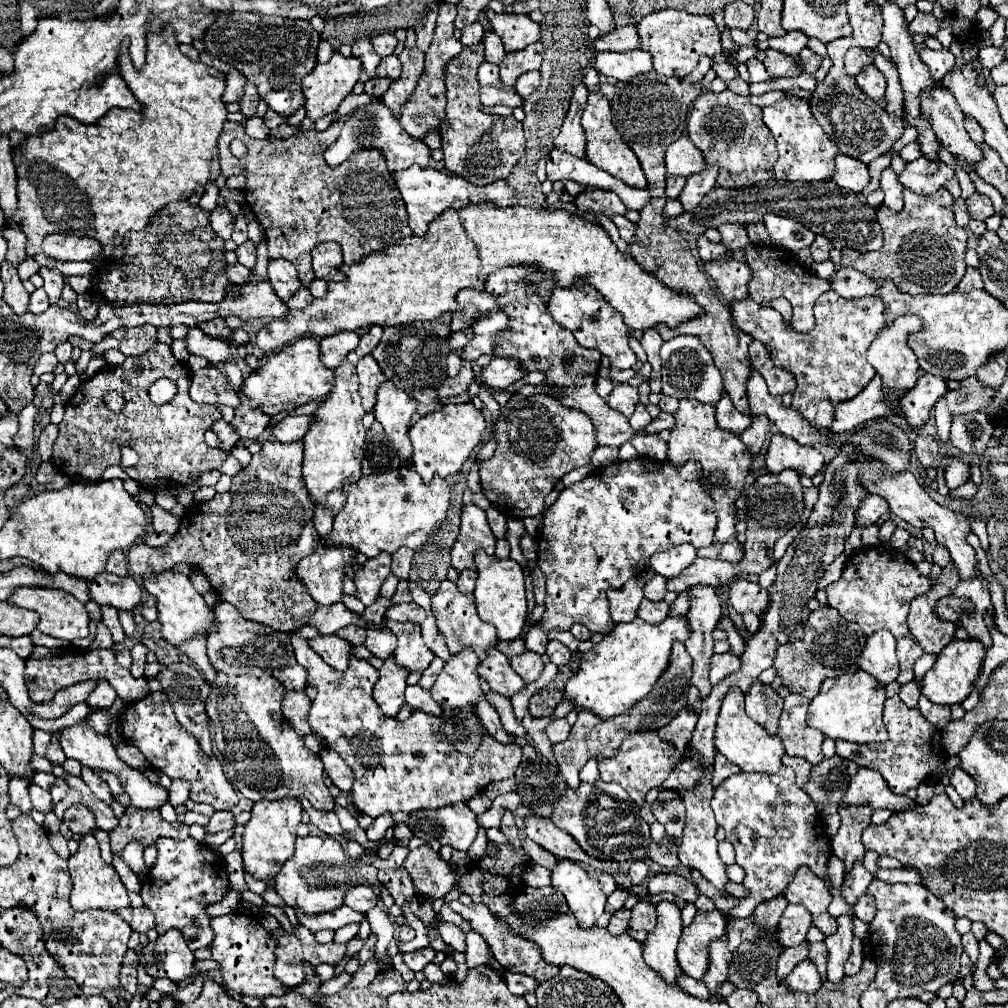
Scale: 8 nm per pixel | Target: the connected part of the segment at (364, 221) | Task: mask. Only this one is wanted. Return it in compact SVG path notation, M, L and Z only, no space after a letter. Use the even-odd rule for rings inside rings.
M350 114L342 116L324 132L298 132L288 140L254 140L244 132L242 124L226 122L218 140L222 174L228 178L246 170L244 198L264 230L268 258L292 262L302 286L310 286L316 278L310 252L320 242L338 242L344 252L344 262L356 264L362 256L378 252L378 248L386 248L386 244L394 244L394 240L414 236L406 220L406 206L402 204L398 186L378 148L358 150L334 168L326 164L324 150L336 140L338 130L348 118ZM234 138L244 140L248 146L244 158L234 158L230 154L230 142Z

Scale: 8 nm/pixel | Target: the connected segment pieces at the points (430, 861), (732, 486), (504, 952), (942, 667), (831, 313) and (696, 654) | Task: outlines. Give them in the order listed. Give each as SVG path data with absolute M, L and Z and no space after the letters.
M428 844L414 848L402 866L410 872L416 892L428 900L442 898L456 882L456 874L448 868L448 862Z
M682 400L682 406L674 412L674 418L676 418L676 426L672 430L672 438L668 440L668 460L672 464L682 464L686 460L700 462L704 472L702 486L706 486L708 494L714 498L716 514L718 514L718 528L716 528L714 542L726 542L728 538L736 536L734 502L742 492L744 478L750 472L754 456L746 452L746 446L740 442L738 434L718 428L712 404L704 404L698 400Z
M452 900L452 902L448 902L448 906L454 910L454 912L458 912L468 924L470 924L470 928L474 930L474 932L478 932L478 934L482 934L484 936L484 940L488 940L488 944L490 944L490 948L492 948L492 954L494 954L494 958L500 962L500 966L502 968L506 968L506 970L510 970L510 972L524 972L524 974L528 974L528 976L534 976L538 982L544 982L544 980L548 980L550 976L554 976L554 974L558 974L558 966L550 966L550 964L544 964L544 960L542 960L542 950L538 948L538 944L534 944L534 942L526 942L522 936L518 936L516 932L512 932L512 928L508 928L506 926L506 922L504 920L500 920L498 916L494 916L494 912L488 912L486 908L484 908L484 904L470 904L470 906L464 906L464 904L460 904L458 900Z
M952 640L936 658L936 664L924 674L922 694L934 704L960 704L972 692L976 678L980 676L986 648L978 640Z
M828 290L816 302L816 312L814 312L816 326L808 334L794 332L792 324L784 322L784 318L774 308L764 308L760 304L756 304L752 298L740 302L740 304L734 302L732 304L732 316L734 316L734 320L736 320L736 324L742 332L746 332L752 338L770 346L774 364L778 364L780 368L786 368L788 372L794 374L796 384L798 384L796 390L794 390L794 400L792 400L794 410L798 410L814 428L830 430L830 424L834 420L834 408L838 404L842 404L842 400L850 400L850 398L858 396L858 392L862 392L862 388L866 388L866 384L876 376L874 368L870 368L870 364L866 360L866 350L872 344L872 340L876 338L876 334L886 326L884 308L886 308L886 304L882 304L882 300L878 296L842 298L834 290Z
M696 586L692 592L690 610L686 614L686 618L690 620L690 628L692 628L686 650L694 660L692 684L700 690L702 700L712 690L712 684L708 680L708 664L710 664L710 656L714 654L712 652L712 646L714 646L712 630L716 628L720 614L722 614L722 608L720 608L720 598L716 596L716 588Z

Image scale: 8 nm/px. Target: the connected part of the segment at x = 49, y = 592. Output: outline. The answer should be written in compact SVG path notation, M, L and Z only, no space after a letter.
M18 588L8 602L14 602L16 606L28 608L28 610L36 610L40 614L40 622L38 622L38 630L42 634L48 634L52 638L62 638L62 640L78 640L78 638L88 638L88 624L90 624L90 614L86 610L86 606L78 600L74 600L74 596L70 596L68 592L62 590L54 590L54 588Z

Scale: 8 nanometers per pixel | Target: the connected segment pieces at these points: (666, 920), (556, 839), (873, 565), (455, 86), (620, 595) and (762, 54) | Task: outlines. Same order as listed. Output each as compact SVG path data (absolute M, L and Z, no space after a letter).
M660 900L656 902L658 910L658 926L648 934L644 942L644 962L658 972L666 984L678 986L678 976L682 976L682 968L678 968L676 960L676 944L682 932L680 908L674 902Z
M528 816L524 820L524 832L526 832L526 836L530 836L530 840L534 840L536 844L540 844L548 852L552 852L556 858L584 862L600 872L618 872L620 870L618 862L596 860L596 858L586 856L586 852L582 852L582 848L578 848L578 842L568 832L562 832L560 828L556 828L556 824L550 818Z
M870 546L858 548L844 564L840 580L826 586L828 606L836 608L846 620L860 624L864 634L874 634L876 630L890 630L894 638L908 634L906 616L910 602L930 590L930 582L922 578L916 566L904 556L902 550L892 546Z
M478 42L476 46L464 46L462 52L446 64L446 128L440 132L446 172L458 174L478 186L506 178L526 148L522 124L514 116L482 112L480 82L476 76L482 62L486 62L486 58L482 42Z
M634 576L620 590L610 590L608 592L610 618L614 622L628 622L628 620L636 618L636 610L640 606L642 596L644 596L642 586L644 586L644 578Z
M772 48L760 50L756 58L766 66L770 76L780 78L780 76L798 76L800 74L800 70L794 68L796 66L794 60L782 52L778 52L778 50L772 50Z

